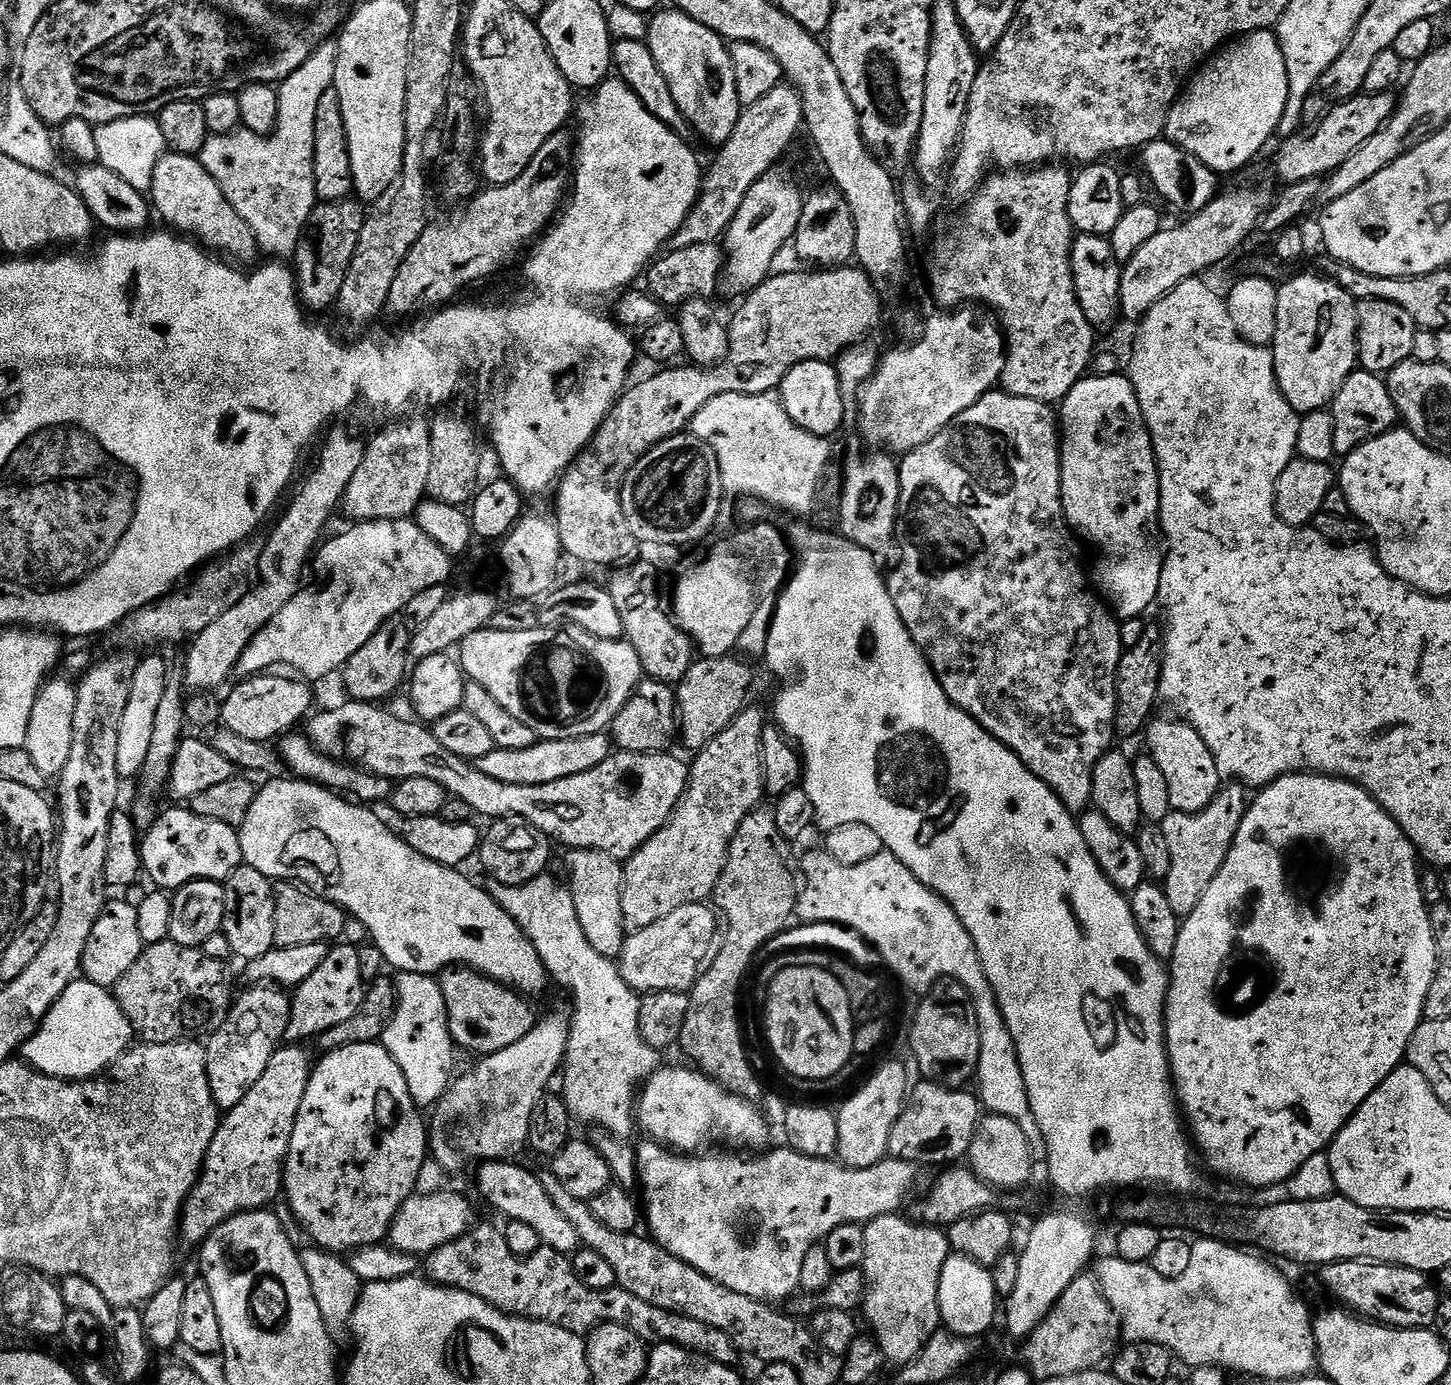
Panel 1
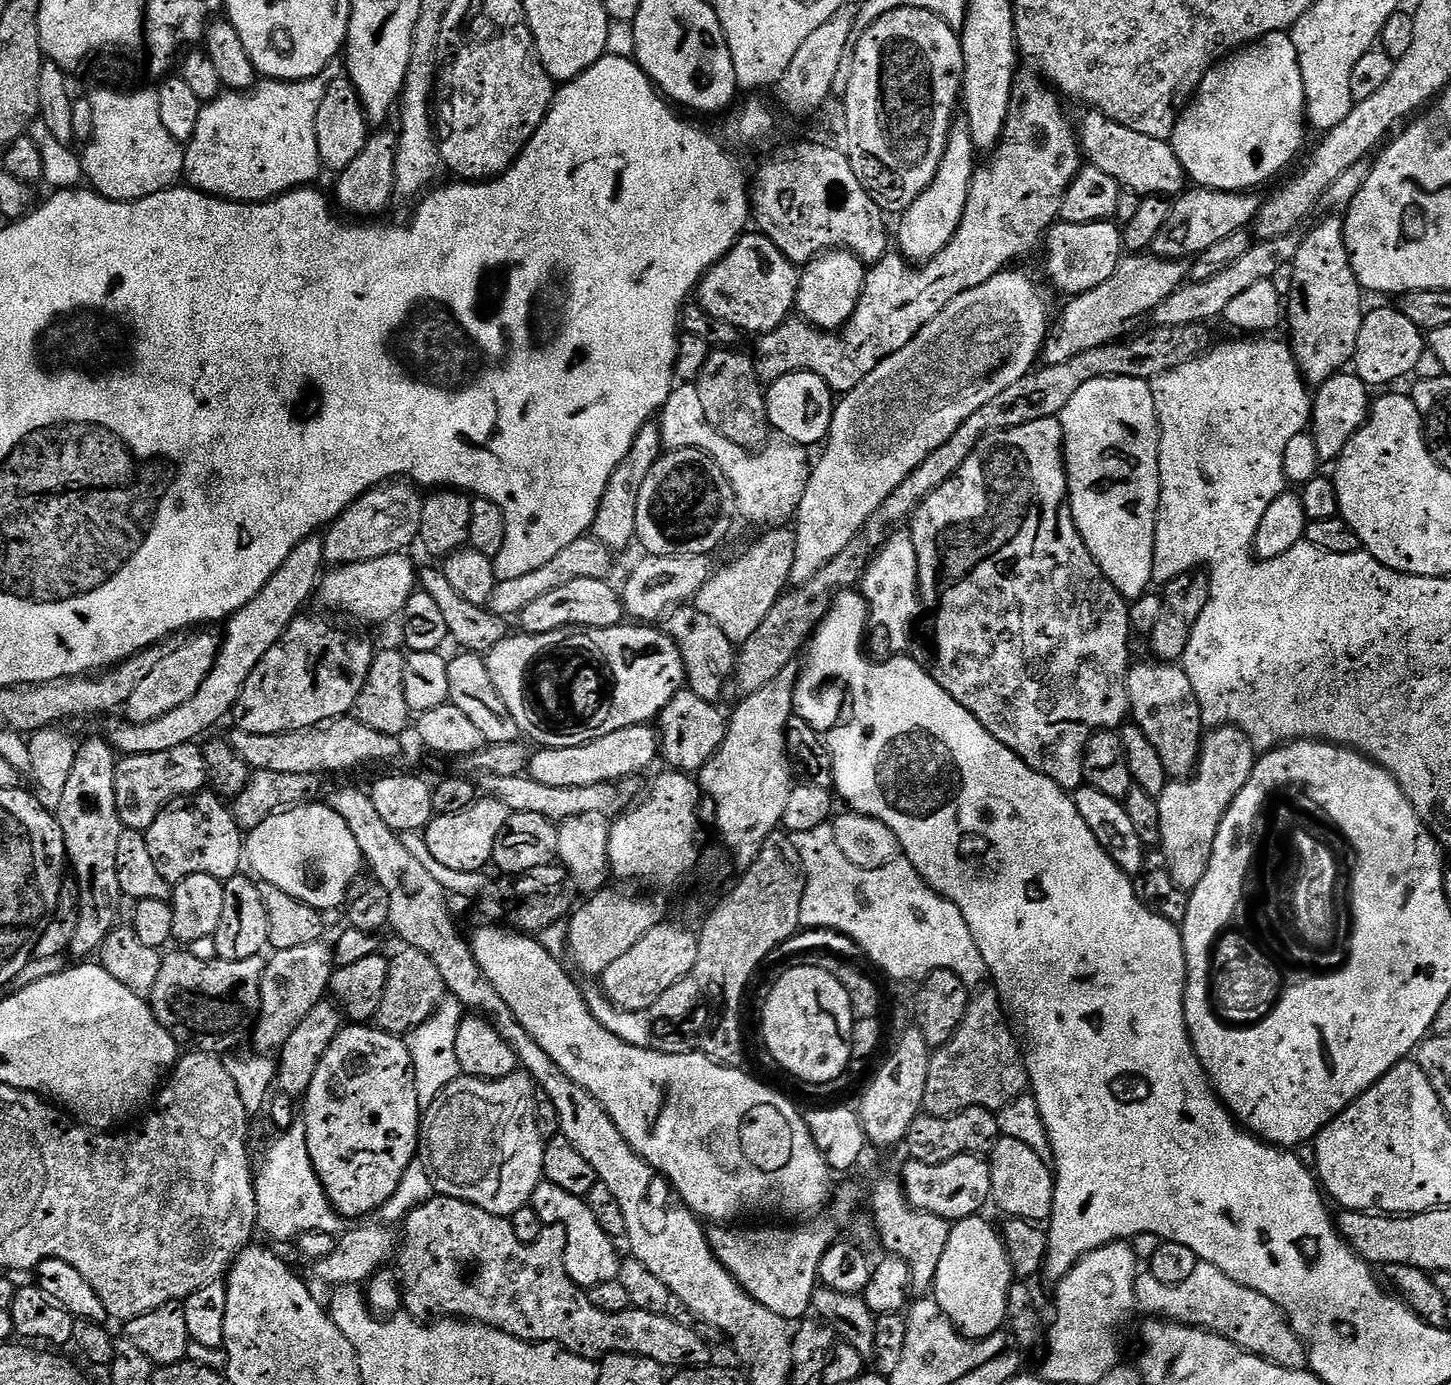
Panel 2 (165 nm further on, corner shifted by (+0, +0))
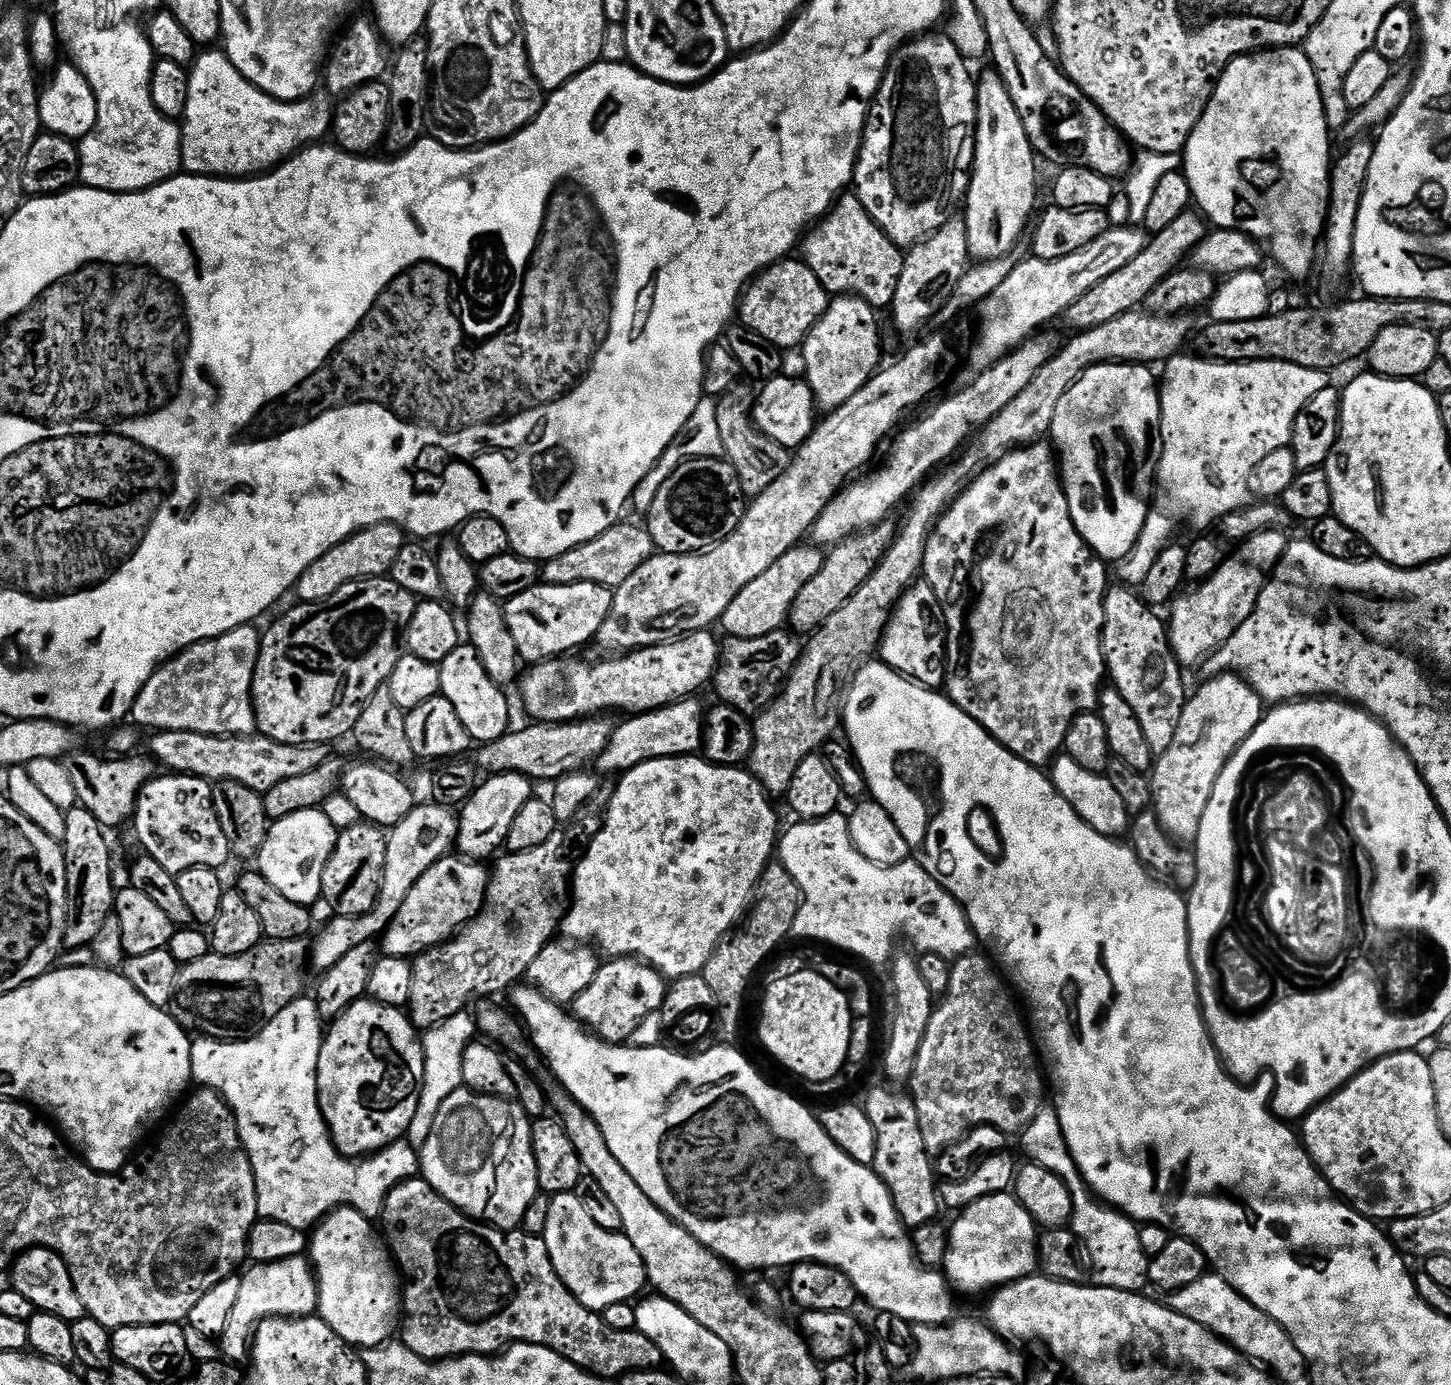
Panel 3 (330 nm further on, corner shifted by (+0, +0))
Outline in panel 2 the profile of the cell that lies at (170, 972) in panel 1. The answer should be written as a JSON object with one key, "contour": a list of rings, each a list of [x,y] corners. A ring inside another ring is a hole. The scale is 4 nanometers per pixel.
{"contour":[[[186,950],[172,952],[163,957],[158,970],[158,982],[154,982],[154,990],[150,997],[150,1007],[156,1020],[173,1036],[177,1045],[192,1044],[198,1052],[225,1054],[231,1048],[236,1048],[244,1039],[251,1037],[254,1024],[250,1017],[260,1015],[260,983],[266,960],[263,955],[246,958],[238,962],[221,960],[219,958],[210,962],[202,962],[202,958],[194,958]]]}

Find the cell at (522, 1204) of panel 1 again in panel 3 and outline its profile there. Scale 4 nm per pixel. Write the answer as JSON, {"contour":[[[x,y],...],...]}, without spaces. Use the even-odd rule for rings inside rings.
{"contour":[[[575,1192],[552,1196],[543,1237],[558,1278],[562,1278],[574,1298],[590,1311],[604,1313],[615,1304],[635,1301],[645,1291],[648,1271],[638,1250],[634,1250],[634,1242],[630,1242],[623,1231],[602,1230],[602,1226],[590,1218],[586,1206],[578,1202]]]}

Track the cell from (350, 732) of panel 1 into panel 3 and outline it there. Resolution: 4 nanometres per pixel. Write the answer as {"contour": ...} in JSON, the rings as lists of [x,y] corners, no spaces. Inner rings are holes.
{"contour":[[[174,730],[156,732],[153,737],[150,756],[161,769],[172,774],[197,776],[209,782],[238,782],[261,794],[278,786],[278,782],[286,782],[286,778],[298,778],[298,774],[306,774],[322,766],[322,762],[330,756],[329,749],[322,744],[283,744],[259,734],[211,736]]]}

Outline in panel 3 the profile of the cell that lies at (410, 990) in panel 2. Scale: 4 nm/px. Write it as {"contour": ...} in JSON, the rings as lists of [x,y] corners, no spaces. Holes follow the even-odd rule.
{"contour":[[[564,830],[550,834],[550,838],[546,838],[542,846],[534,846],[534,850],[508,852],[496,862],[496,869],[493,867],[490,872],[488,893],[484,895],[484,907],[480,913],[451,940],[420,953],[413,961],[408,1016],[419,1031],[425,1032],[446,1018],[465,1011],[474,994],[478,998],[490,998],[515,987],[527,975],[530,963],[538,958],[547,944],[553,943],[555,936],[552,935],[563,925],[574,875],[573,861],[568,861],[568,836]]]}

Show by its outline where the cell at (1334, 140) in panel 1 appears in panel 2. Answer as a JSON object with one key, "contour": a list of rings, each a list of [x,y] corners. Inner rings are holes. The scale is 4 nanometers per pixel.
{"contour":[[[1189,187],[1172,204],[1170,218],[1166,226],[1158,230],[1158,238],[1154,238],[1151,251],[1162,260],[1184,262],[1198,257],[1210,250],[1210,246],[1214,246],[1214,242],[1219,242],[1221,238],[1245,231],[1255,220],[1261,203],[1261,197],[1256,197],[1252,192],[1219,192],[1213,188]]]}

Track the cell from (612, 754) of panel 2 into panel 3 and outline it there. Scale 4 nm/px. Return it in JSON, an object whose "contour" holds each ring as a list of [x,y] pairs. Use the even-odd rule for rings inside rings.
{"contour":[[[696,698],[680,700],[676,704],[668,704],[664,708],[655,708],[652,712],[641,712],[625,719],[628,721],[613,731],[606,750],[597,758],[595,771],[623,774],[642,762],[699,753],[704,743],[706,708],[698,701]]]}

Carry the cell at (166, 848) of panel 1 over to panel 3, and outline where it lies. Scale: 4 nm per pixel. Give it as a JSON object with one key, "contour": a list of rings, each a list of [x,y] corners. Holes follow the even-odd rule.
{"contour":[[[157,775],[136,802],[136,836],[145,853],[174,874],[191,868],[223,869],[230,851],[212,801],[213,785],[197,776]]]}

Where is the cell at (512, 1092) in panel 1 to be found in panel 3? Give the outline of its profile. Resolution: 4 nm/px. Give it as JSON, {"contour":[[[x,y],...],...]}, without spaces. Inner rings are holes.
{"contour":[[[463,1087],[459,1088],[442,1106],[438,1109],[438,1118],[434,1118],[434,1130],[430,1130],[430,1138],[426,1138],[424,1145],[419,1148],[420,1157],[419,1171],[427,1184],[437,1192],[442,1198],[446,1198],[455,1208],[459,1208],[466,1216],[471,1216],[473,1220],[479,1220],[490,1224],[494,1228],[503,1228],[505,1230],[516,1230],[523,1225],[526,1206],[534,1202],[534,1198],[540,1192],[540,1183],[538,1182],[538,1166],[534,1162],[534,1146],[532,1145],[532,1121],[533,1117],[522,1110],[522,1106],[516,1103],[515,1099],[502,1100],[497,1096],[480,1096],[476,1092]]]}

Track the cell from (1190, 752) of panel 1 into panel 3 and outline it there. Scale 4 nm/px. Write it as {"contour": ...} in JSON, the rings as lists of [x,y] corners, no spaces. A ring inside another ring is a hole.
{"contour":[[[1109,587],[1104,595],[1104,662],[1111,683],[1126,698],[1134,718],[1142,725],[1142,734],[1150,742],[1153,757],[1170,750],[1174,734],[1182,722],[1186,703],[1182,665],[1176,660],[1165,621],[1159,620],[1139,591]]]}

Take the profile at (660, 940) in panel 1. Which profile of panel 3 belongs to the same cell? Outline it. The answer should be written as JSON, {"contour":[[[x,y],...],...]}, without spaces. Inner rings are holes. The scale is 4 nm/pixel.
{"contour":[[[612,958],[601,963],[598,974],[574,1001],[574,1015],[594,1036],[607,1044],[631,1041],[642,1018],[660,1011],[669,985],[653,965],[639,958]]]}

